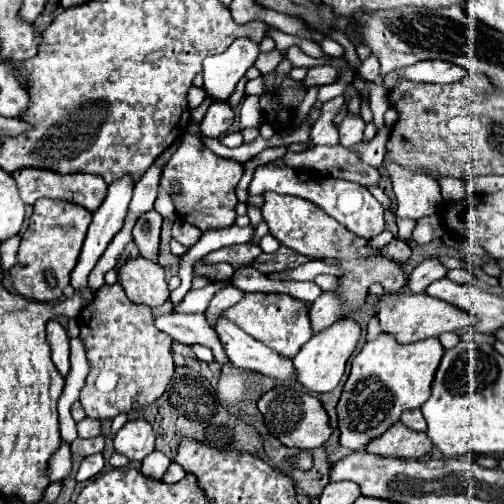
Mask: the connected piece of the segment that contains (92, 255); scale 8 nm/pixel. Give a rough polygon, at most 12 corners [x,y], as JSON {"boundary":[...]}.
{"boundary":[[112,182],[92,214],[80,258],[70,274],[86,288],[90,270],[120,230],[134,186]]}

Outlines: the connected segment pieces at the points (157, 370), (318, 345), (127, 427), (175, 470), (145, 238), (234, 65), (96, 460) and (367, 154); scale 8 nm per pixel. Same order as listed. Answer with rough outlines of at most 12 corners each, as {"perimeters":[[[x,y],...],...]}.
{"perimeters":[[[104,284],[78,316],[88,418],[162,396],[176,366],[152,308]],[[348,318],[314,334],[292,360],[312,394],[332,392],[360,338]],[[142,418],[126,422],[116,452],[132,462],[154,452],[154,430]],[[170,464],[164,482],[176,484],[186,476],[180,464]],[[150,210],[132,238],[144,258],[158,260],[162,216]],[[236,40],[202,66],[210,102],[226,102],[258,58],[258,44]],[[102,454],[86,456],[76,482],[86,482],[104,468]],[[384,128],[370,144],[360,142],[350,150],[362,162],[378,168],[384,160],[390,130]]]}

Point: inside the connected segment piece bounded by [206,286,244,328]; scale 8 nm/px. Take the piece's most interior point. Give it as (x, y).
(229, 296)

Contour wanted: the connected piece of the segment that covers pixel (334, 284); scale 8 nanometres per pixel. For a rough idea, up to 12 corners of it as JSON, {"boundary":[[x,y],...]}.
{"boundary":[[318,274],[316,282],[324,292],[340,291],[338,278]]}

